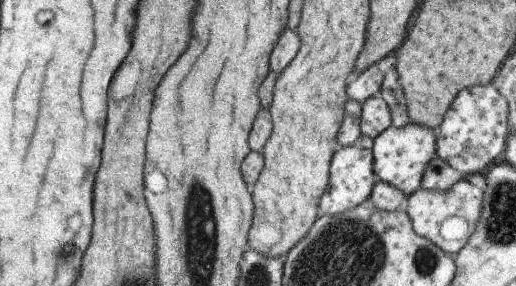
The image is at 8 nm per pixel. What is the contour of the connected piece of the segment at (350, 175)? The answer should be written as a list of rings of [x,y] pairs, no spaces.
[[[358,144],[340,148],[332,154],[328,185],[320,196],[318,210],[321,210],[323,215],[334,216],[363,204],[370,198],[370,192],[375,182],[376,176],[372,171],[371,150],[360,148]]]

